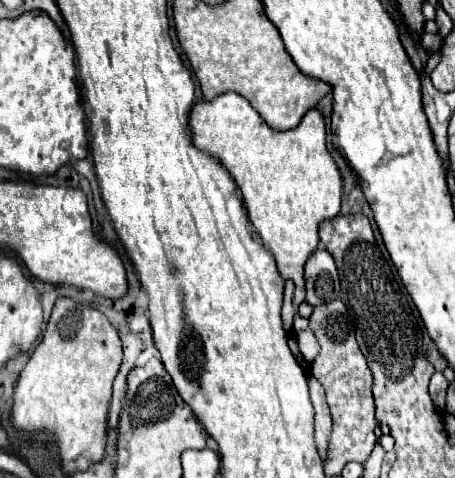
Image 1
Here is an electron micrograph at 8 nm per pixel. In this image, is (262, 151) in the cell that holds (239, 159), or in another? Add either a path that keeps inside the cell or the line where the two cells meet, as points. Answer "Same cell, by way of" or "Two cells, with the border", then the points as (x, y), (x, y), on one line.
Same cell, by way of (249, 148)

